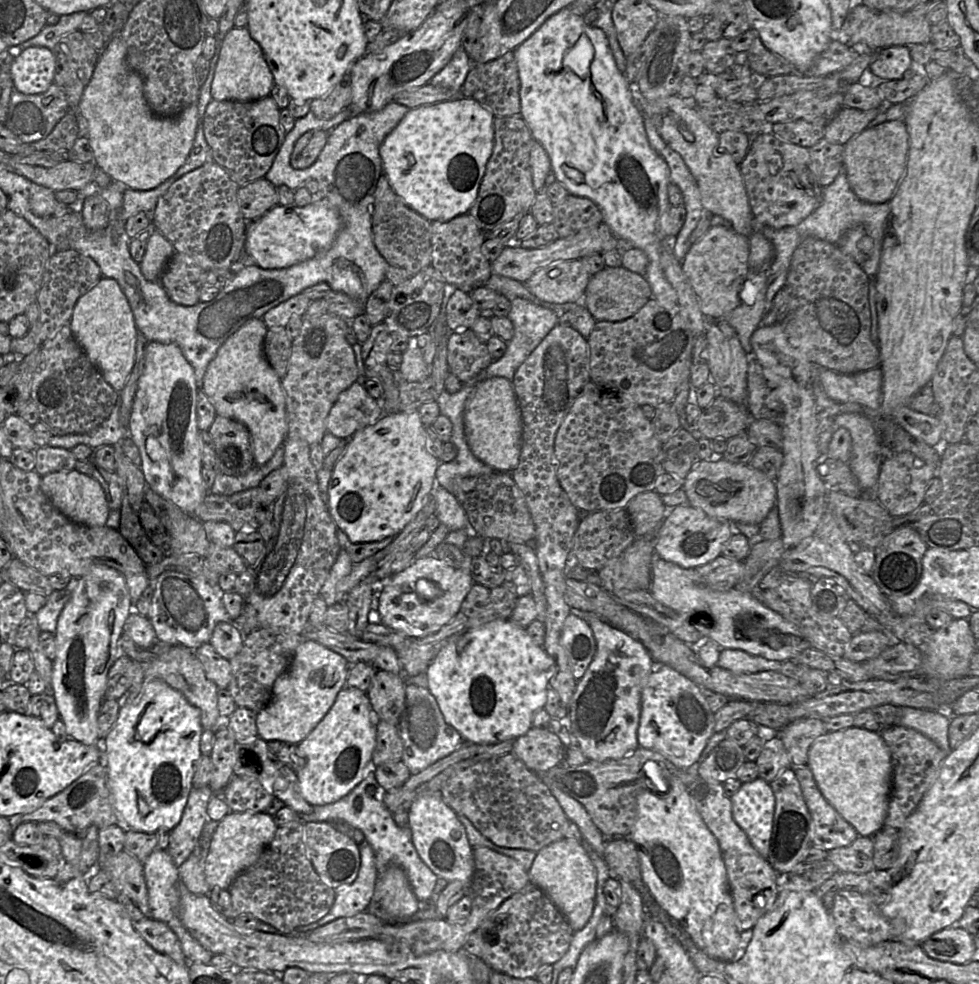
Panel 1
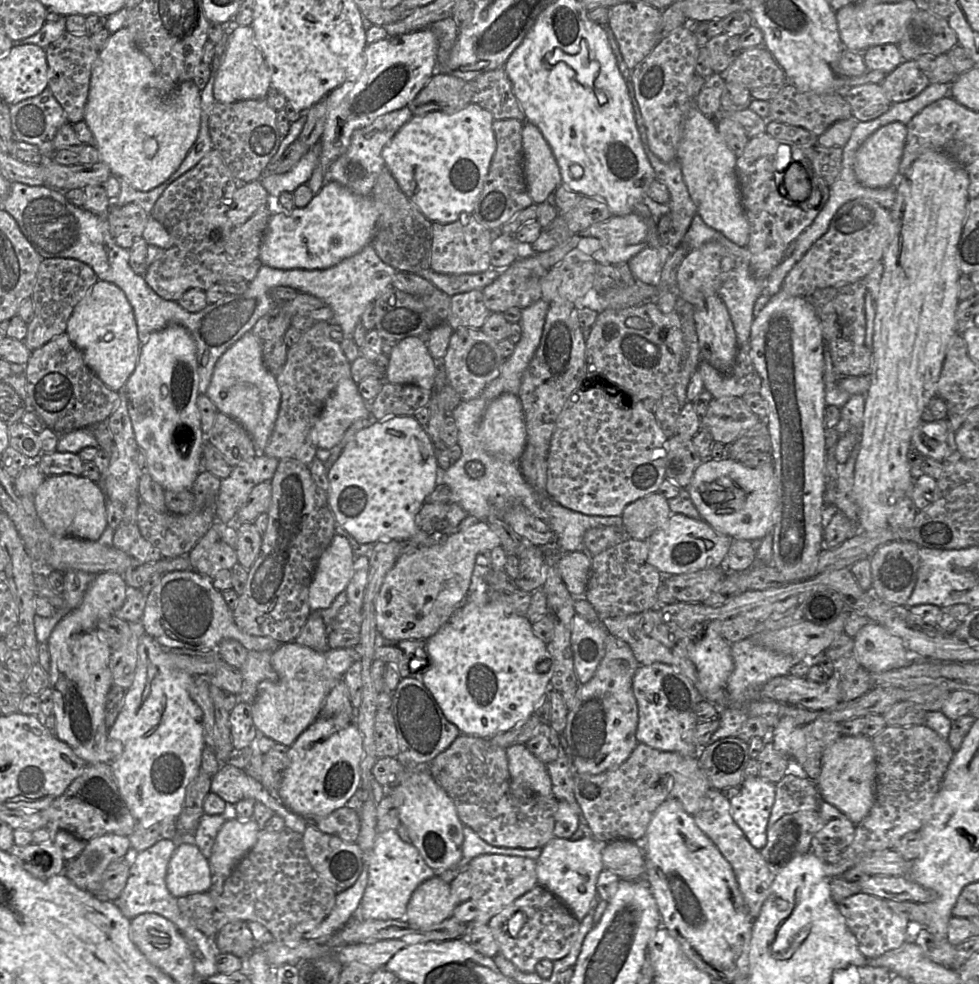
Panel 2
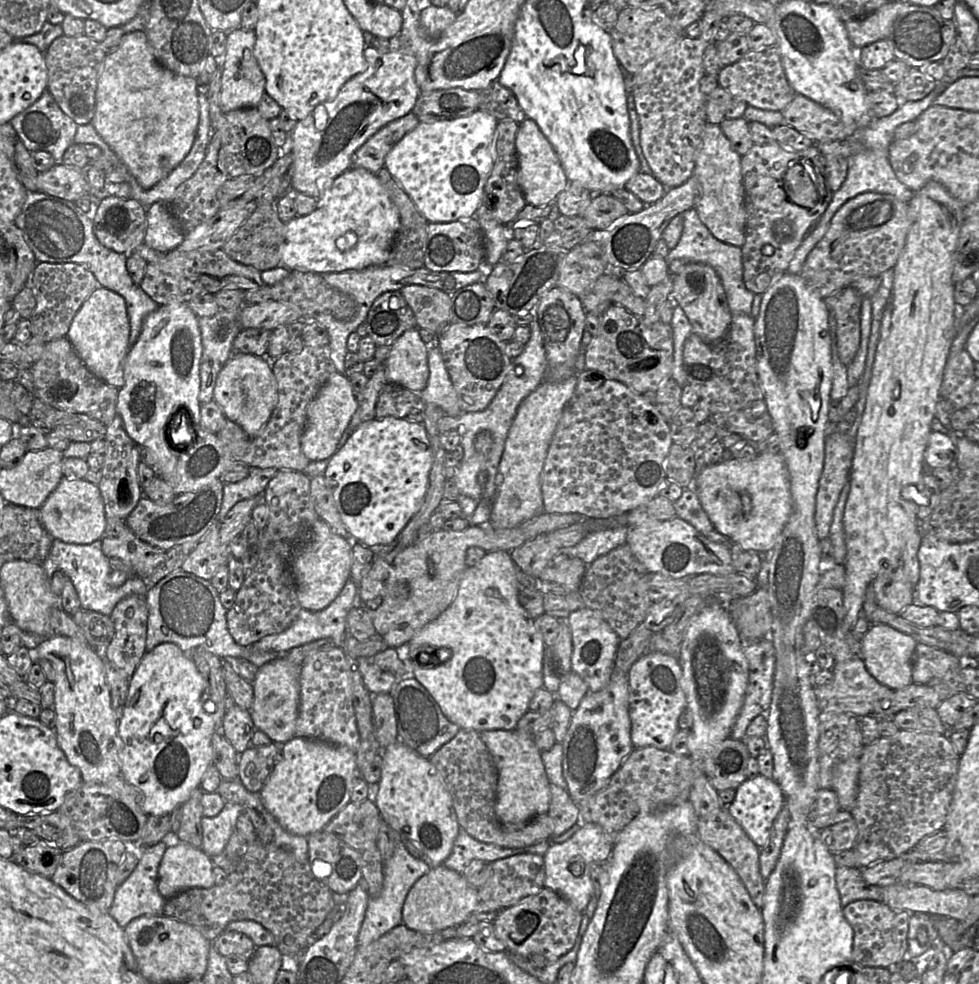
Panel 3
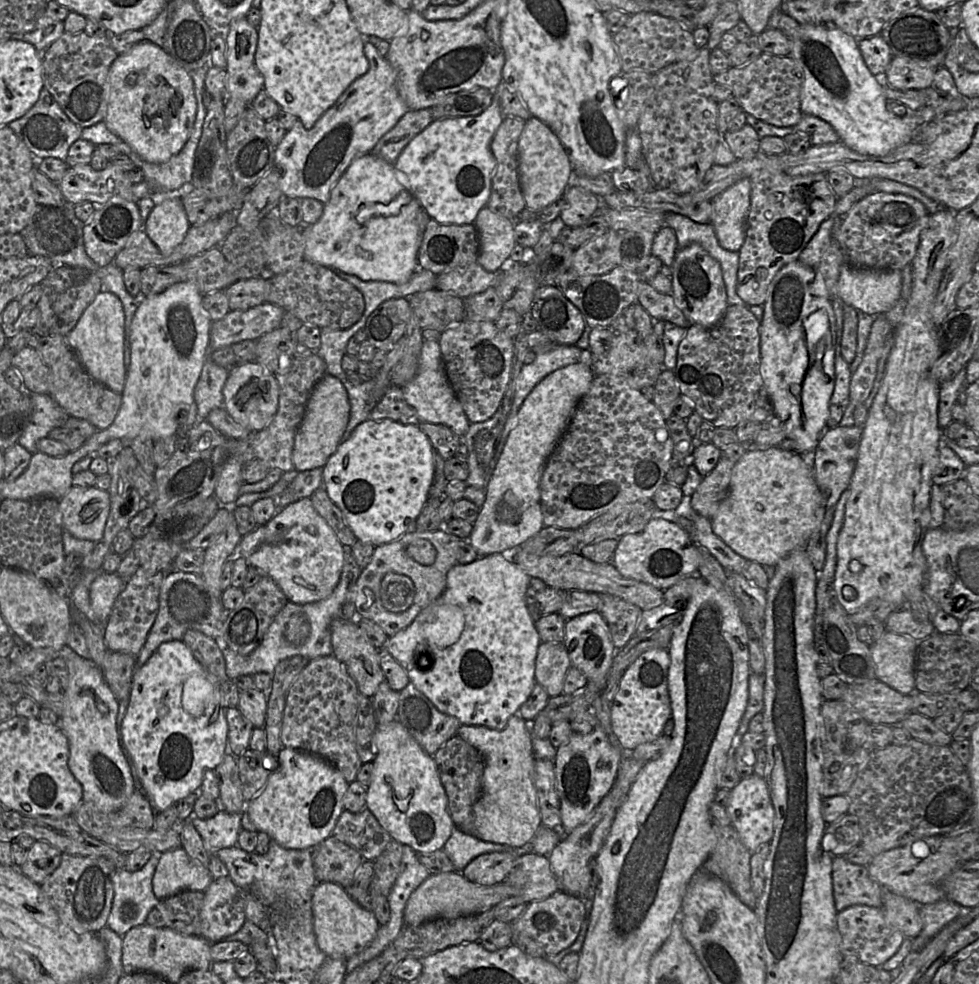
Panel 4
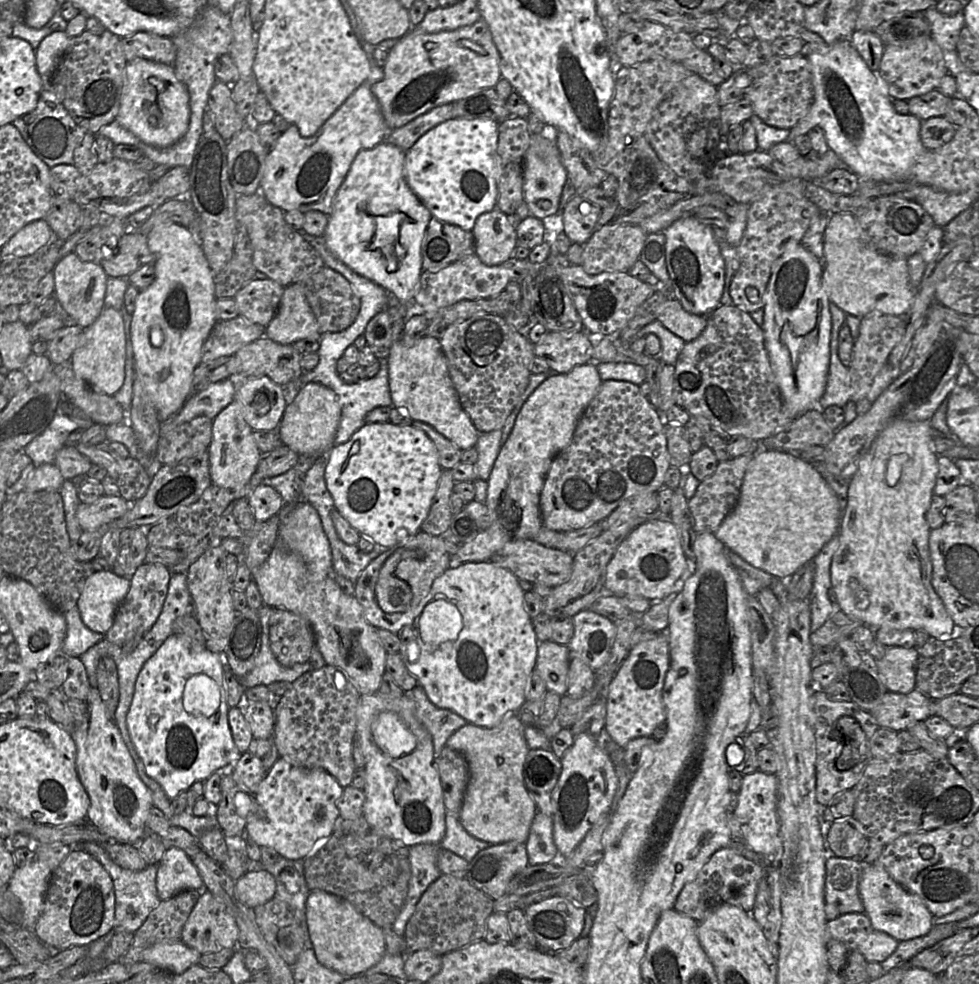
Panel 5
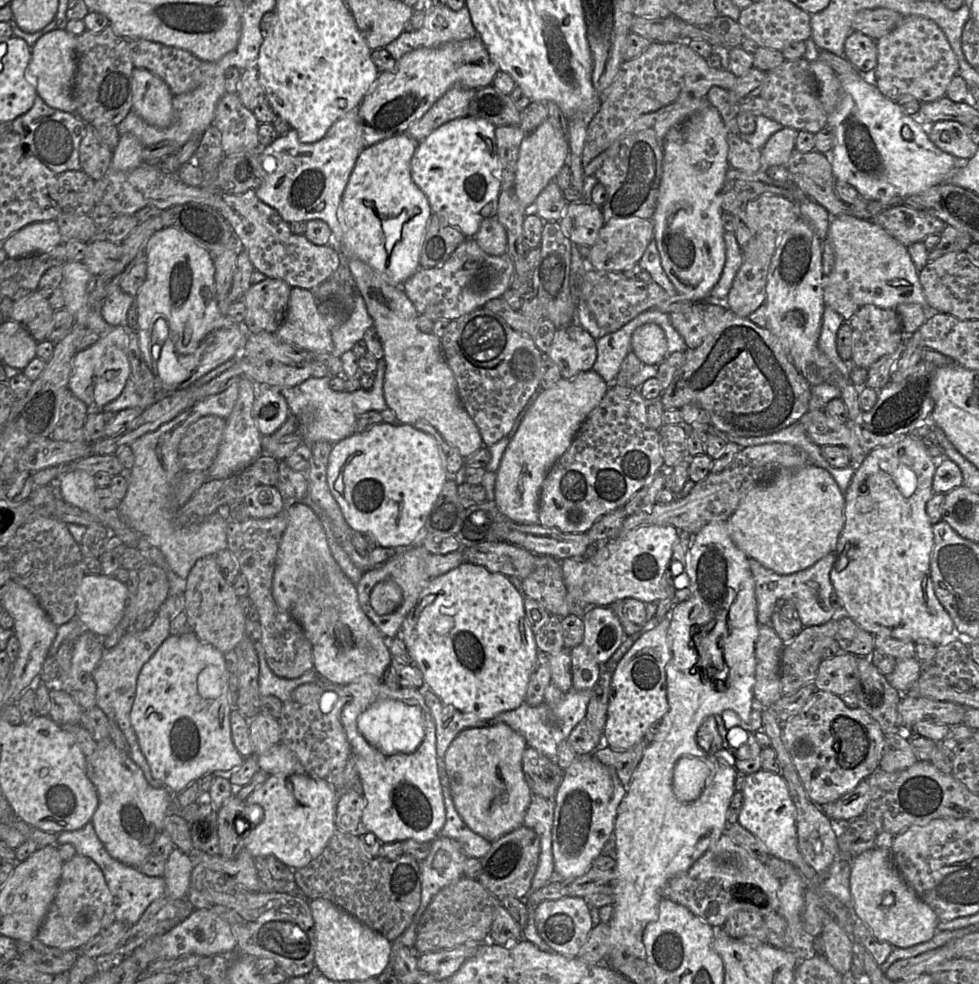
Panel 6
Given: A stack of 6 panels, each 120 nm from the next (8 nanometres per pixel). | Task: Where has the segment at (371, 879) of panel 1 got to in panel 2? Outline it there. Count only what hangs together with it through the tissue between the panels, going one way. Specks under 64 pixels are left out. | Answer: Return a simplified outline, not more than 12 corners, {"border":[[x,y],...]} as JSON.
{"border":[[368,881],[354,884],[336,894],[328,916],[303,939],[328,938],[357,913]]}

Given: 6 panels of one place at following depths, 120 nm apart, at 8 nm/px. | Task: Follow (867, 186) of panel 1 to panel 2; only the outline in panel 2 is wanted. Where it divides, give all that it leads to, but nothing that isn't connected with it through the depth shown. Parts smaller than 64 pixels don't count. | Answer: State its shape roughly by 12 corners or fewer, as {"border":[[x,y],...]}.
{"border":[[891,122],[861,144],[862,185],[897,181],[907,125]]}

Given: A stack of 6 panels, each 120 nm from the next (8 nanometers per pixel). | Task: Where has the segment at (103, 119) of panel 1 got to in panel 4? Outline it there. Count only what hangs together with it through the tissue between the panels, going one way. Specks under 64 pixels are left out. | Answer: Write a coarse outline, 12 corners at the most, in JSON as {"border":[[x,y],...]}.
{"border":[[145,39],[109,73],[107,128],[150,163],[185,145],[189,73]]}

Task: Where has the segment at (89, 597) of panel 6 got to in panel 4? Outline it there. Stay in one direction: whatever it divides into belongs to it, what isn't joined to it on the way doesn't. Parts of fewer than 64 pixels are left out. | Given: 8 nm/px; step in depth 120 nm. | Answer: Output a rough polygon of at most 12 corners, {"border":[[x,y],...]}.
{"border":[[102,572],[90,586],[97,622],[105,624],[126,584]]}

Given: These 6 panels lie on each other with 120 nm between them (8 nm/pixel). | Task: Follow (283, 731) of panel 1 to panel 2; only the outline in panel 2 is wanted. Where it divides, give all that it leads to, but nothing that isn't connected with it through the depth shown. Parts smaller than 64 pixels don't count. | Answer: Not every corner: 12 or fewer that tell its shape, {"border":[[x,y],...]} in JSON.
{"border":[[295,642],[272,654],[251,705],[258,732],[290,747],[359,654]]}

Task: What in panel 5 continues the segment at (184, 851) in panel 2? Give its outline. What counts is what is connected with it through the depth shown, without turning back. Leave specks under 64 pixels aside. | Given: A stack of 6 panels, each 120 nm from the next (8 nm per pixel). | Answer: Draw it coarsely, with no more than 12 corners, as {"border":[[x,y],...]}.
{"border":[[171,847],[158,863],[162,901],[183,891],[203,891],[192,859]]}

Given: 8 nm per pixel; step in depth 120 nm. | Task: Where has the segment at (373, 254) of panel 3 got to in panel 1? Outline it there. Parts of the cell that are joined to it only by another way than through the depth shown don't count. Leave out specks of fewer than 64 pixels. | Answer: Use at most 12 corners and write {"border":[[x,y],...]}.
{"border":[[327,200],[276,205],[248,221],[244,253],[288,268],[329,249],[340,228]]}

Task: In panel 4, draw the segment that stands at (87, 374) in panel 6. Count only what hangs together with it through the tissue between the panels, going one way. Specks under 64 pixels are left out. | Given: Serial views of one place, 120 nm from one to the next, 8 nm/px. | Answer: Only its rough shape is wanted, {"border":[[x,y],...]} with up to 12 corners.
{"border":[[100,291],[66,336],[86,372],[121,394],[125,314]]}

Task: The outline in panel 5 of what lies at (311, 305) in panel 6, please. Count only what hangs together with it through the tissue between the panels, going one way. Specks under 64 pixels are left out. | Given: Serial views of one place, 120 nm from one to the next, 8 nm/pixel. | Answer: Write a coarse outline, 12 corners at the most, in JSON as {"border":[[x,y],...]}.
{"border":[[300,283],[285,287],[264,336],[321,340]]}

